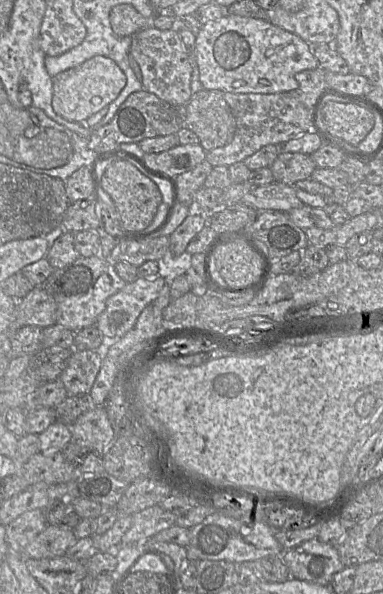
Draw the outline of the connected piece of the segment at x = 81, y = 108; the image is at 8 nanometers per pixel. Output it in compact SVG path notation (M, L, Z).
M94 56L81 65L63 71L53 78L52 107L71 122L85 123L92 115L108 107L126 85L126 76L119 66L104 56Z

